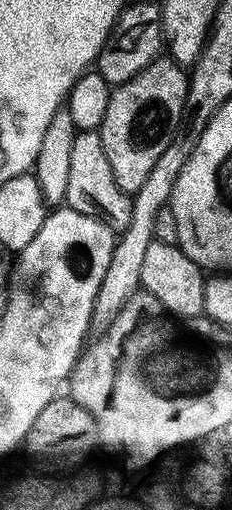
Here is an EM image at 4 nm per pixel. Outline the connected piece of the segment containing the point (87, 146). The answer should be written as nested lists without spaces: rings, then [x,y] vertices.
[[[86,129],[78,132],[71,150],[71,172],[67,178],[65,205],[83,215],[99,219],[107,228],[114,231],[125,229],[127,223],[131,223],[133,198],[122,191],[119,183],[115,183],[115,175],[111,171],[111,163],[107,163],[103,139],[98,130]]]

